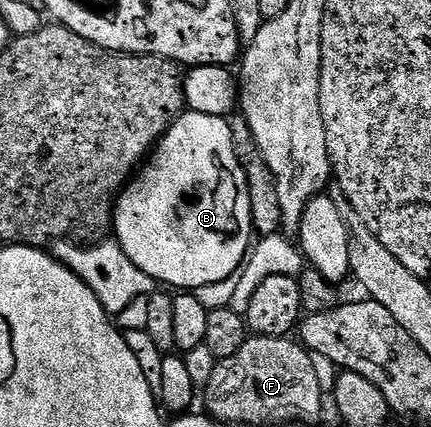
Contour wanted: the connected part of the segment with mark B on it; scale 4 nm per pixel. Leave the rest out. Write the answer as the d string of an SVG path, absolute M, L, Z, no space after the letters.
M185 110L180 113L176 121L168 127L168 132L165 134L164 139L156 145L150 159L139 169L138 175L129 180L125 184L123 192L117 196L114 205L114 240L119 244L121 250L125 252L126 257L130 258L131 262L134 262L138 270L144 271L149 278L159 282L161 285L169 284L169 286L164 285L169 289L200 290L196 288L208 288L211 284L222 283L223 280L229 279L228 281L231 281L239 273L250 251L254 233L252 231L252 219L250 218L250 194L248 193L246 174L242 170L236 147L232 141L230 123L225 117L212 117L210 114L196 113L191 110Z

